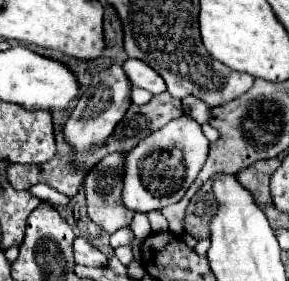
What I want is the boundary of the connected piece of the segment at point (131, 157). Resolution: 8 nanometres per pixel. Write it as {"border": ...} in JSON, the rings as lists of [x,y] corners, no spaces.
{"border":[[[190,115],[172,119],[162,129],[150,133],[146,139],[140,141],[140,145],[136,145],[126,155],[124,191],[122,191],[124,205],[138,213],[150,213],[154,209],[160,211],[162,207],[180,201],[188,191],[188,187],[192,185],[192,181],[196,179],[196,175],[200,173],[208,157],[208,147],[210,143],[202,133],[202,127]]]}

